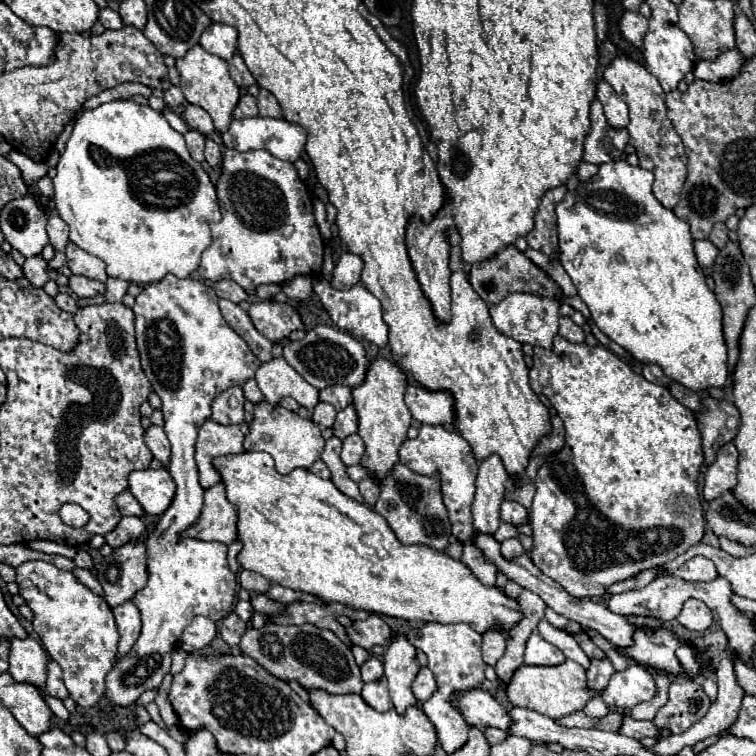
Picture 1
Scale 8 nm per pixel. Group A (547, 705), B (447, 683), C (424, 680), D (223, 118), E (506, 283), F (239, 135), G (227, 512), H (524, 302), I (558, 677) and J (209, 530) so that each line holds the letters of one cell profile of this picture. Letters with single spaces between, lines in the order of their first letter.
A I
B
C
D
E
F
G J
H

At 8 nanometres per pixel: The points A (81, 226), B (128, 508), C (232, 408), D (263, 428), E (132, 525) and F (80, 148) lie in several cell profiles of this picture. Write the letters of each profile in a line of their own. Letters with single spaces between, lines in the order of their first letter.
A F
B
C
D
E

